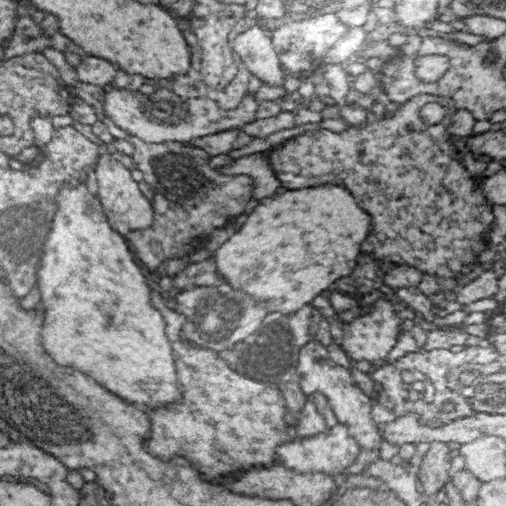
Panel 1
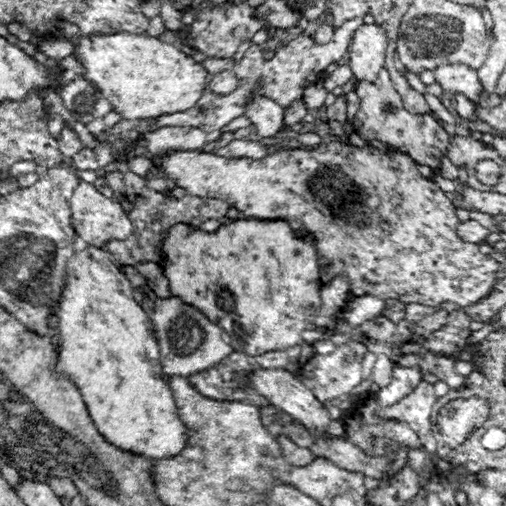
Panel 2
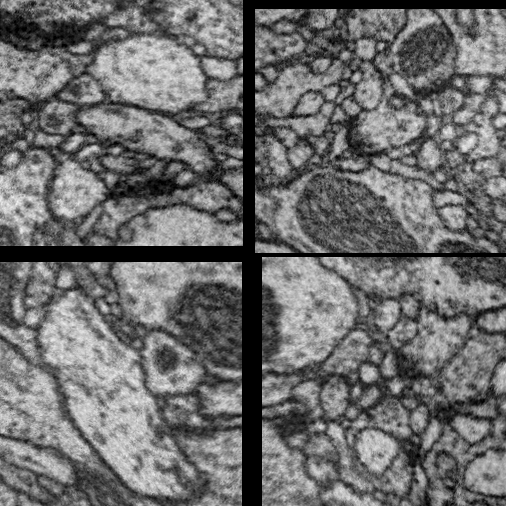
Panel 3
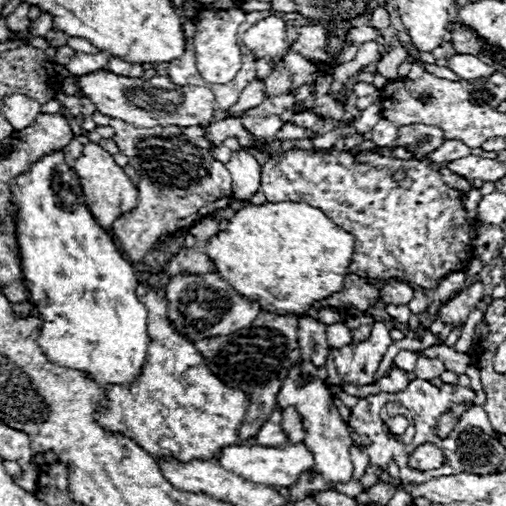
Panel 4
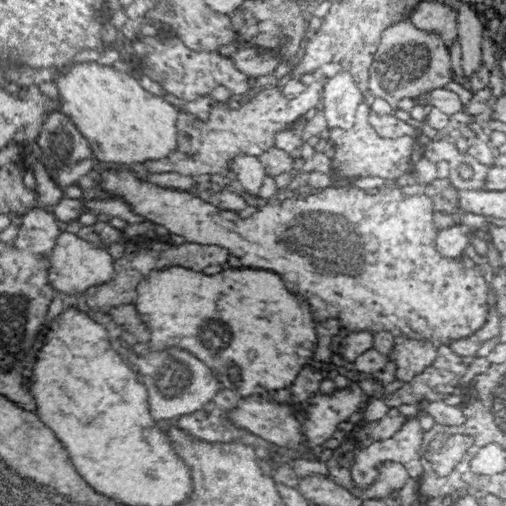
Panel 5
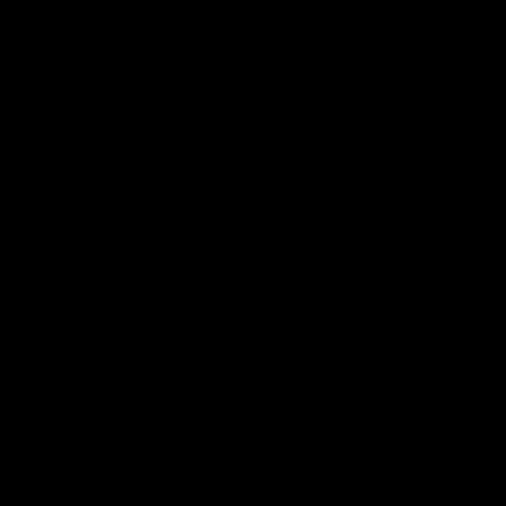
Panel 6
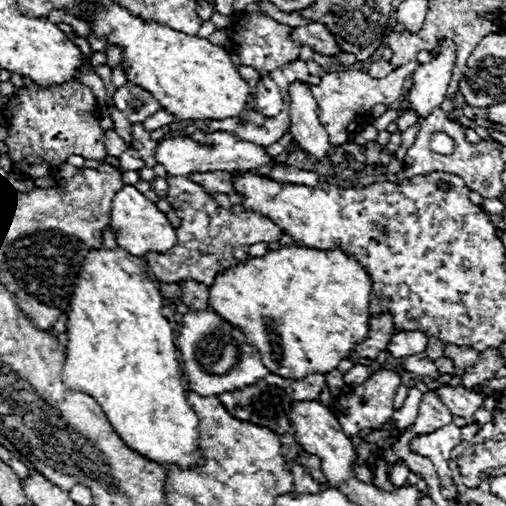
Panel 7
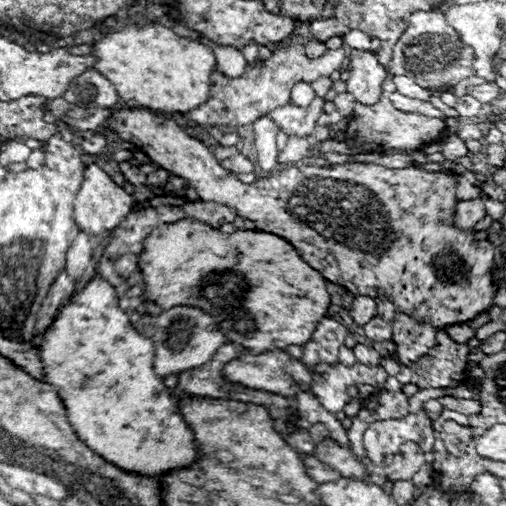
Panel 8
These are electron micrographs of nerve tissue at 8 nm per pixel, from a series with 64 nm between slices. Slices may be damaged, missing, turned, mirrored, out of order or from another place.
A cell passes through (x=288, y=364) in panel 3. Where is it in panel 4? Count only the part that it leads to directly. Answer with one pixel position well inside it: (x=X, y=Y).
(x=284, y=254)

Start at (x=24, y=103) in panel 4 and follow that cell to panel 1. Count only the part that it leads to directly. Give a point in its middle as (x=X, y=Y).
(x=43, y=130)

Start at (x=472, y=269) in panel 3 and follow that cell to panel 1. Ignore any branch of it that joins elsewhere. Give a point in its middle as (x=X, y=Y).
(x=420, y=210)

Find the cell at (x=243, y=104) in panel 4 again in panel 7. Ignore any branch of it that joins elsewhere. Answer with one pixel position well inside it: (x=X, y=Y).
(x=202, y=152)

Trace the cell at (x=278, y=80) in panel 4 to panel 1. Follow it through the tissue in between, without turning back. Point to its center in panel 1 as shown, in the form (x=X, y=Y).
(x=267, y=95)

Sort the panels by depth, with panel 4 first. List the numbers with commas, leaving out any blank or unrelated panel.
4, 1, 7, 2, 5, 8, 3

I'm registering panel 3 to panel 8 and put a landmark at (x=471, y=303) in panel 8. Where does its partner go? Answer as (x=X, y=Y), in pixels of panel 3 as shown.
(x=503, y=286)

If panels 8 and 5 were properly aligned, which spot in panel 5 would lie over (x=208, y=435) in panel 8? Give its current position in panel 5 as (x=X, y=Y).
(x=209, y=477)

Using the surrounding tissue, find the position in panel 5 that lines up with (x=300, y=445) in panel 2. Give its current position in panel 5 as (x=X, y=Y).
(x=291, y=487)

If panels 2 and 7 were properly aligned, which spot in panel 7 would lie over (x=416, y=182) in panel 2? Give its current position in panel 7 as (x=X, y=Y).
(x=465, y=209)

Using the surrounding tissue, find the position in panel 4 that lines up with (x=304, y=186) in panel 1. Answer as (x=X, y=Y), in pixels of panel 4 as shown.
(x=279, y=202)

